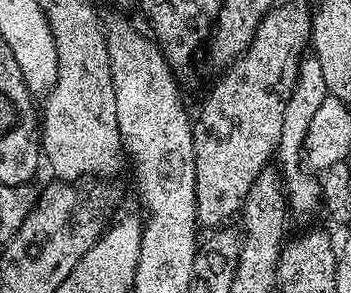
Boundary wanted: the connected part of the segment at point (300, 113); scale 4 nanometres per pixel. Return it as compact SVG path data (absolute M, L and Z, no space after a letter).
M306 56L298 68L298 79L290 98L284 108L284 128L280 128L280 144L278 145L277 161L282 161L281 169L284 171L284 189L288 195L288 206L291 211L298 214L310 214L320 206L322 201L322 188L319 179L313 173L298 171L304 162L304 147L308 136L308 124L312 124L312 116L320 109L320 104L328 97L324 84L324 72L320 72L320 60L313 56Z

